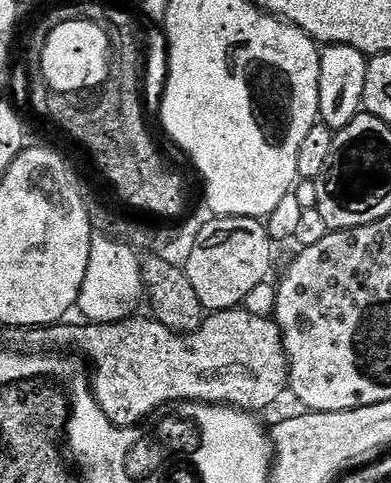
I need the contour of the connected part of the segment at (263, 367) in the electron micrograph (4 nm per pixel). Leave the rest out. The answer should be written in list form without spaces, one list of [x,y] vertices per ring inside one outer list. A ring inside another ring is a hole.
[[[244,307],[221,309],[205,316],[193,333],[171,333],[161,321],[140,316],[109,325],[57,323],[33,327],[19,334],[19,348],[81,353],[76,355],[92,364],[92,396],[107,414],[109,425],[117,425],[120,430],[138,425],[140,418],[151,418],[160,411],[155,409],[171,401],[257,411],[266,408],[280,388],[285,388],[288,356],[284,354],[280,329],[267,316],[247,313]]]

